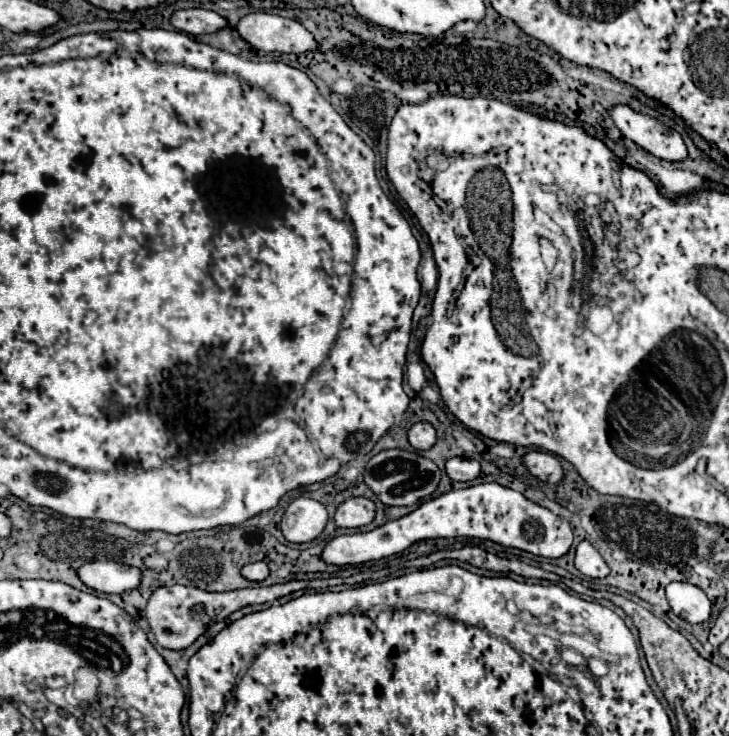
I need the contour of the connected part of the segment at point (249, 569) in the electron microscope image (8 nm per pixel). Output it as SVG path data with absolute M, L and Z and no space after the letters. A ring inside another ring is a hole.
M252 562L242 568L242 576L252 582L262 582L268 578L268 574L270 574L270 570L268 570L266 562Z

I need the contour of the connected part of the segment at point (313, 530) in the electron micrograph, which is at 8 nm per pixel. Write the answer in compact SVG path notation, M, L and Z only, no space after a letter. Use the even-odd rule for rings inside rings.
M300 496L286 508L280 526L288 542L310 542L324 530L326 522L326 508L316 500Z

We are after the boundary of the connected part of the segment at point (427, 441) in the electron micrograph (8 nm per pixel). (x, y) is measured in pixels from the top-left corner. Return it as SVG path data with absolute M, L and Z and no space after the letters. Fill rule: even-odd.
M418 422L418 424L414 424L410 428L408 440L410 440L410 444L412 444L414 450L428 450L436 442L436 430L428 422Z

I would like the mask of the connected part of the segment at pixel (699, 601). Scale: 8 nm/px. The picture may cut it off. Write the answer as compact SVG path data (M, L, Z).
M672 582L666 586L666 596L674 614L682 620L700 624L710 618L712 602L698 586L692 586L688 582Z

